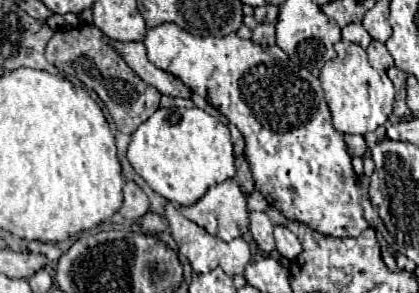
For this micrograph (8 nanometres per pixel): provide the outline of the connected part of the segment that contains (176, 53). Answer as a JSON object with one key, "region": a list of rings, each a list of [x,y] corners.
{"region":[[[163,23],[147,29],[143,43],[153,65],[179,77],[193,93],[203,95],[207,103],[217,107],[229,123],[241,131],[255,187],[269,205],[279,209],[287,219],[293,217],[331,237],[359,237],[361,231],[367,229],[363,209],[359,205],[357,177],[343,139],[345,135],[337,133],[331,125],[331,111],[325,103],[317,77],[291,63],[277,45],[263,47],[259,43],[239,39],[235,33],[225,37],[199,37],[177,27],[175,23]]]}

